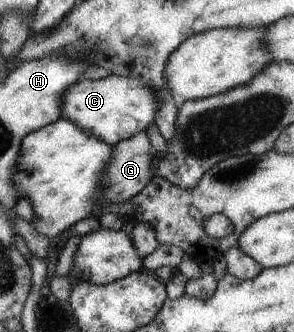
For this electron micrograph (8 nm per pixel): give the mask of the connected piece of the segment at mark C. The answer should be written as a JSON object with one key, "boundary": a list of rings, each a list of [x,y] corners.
{"boundary":[[[110,74],[98,81],[81,79],[74,83],[62,99],[62,117],[78,125],[82,131],[94,133],[100,141],[108,145],[117,145],[120,141],[130,139],[134,135],[146,131],[154,121],[154,113],[160,103],[154,95],[152,85],[148,85],[142,77],[123,77]]]}

